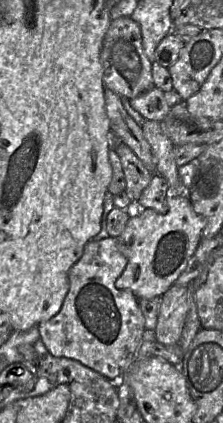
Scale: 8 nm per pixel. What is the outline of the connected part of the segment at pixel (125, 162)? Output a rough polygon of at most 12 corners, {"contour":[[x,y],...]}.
{"contour":[[117,142],[125,193],[138,201],[152,173],[123,142]]}

